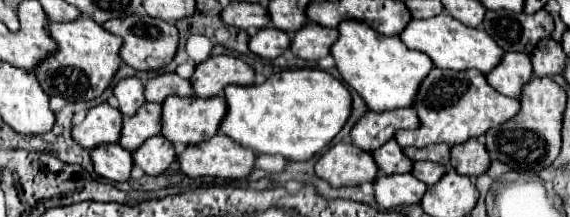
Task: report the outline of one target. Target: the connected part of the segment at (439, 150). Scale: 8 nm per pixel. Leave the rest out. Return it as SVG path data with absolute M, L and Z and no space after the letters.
M439 143L437 147L407 147L405 155L413 161L435 161L441 165L449 165L449 157L451 157L451 147L445 143Z

